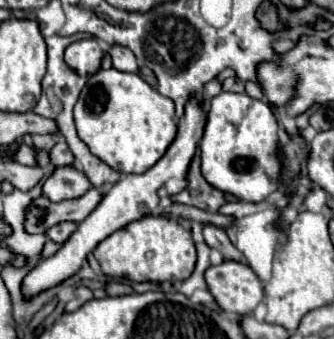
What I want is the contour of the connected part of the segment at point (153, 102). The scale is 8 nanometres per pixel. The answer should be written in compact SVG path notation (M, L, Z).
M100 69L88 77L74 107L74 121L90 151L124 175L148 171L176 137L172 99L160 95L140 75L116 69Z

